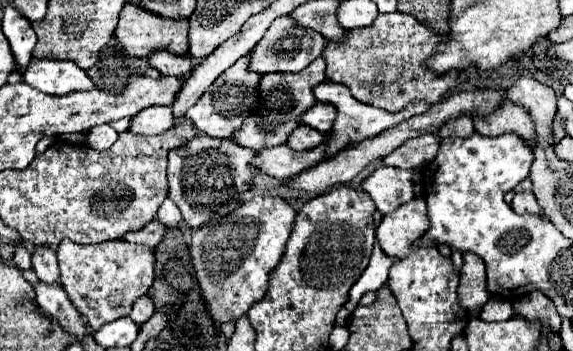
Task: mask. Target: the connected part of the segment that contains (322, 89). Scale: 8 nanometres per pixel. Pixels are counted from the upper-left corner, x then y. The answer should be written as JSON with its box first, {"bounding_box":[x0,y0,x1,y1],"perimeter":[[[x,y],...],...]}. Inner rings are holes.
{"bounding_box":[315,82,429,156],"perimeter":[[[323,82],[317,86],[317,94],[315,98],[319,102],[325,102],[325,104],[333,104],[337,108],[337,116],[335,116],[335,122],[333,122],[333,128],[327,136],[327,148],[325,148],[325,156],[335,156],[339,150],[343,150],[345,146],[353,144],[353,142],[359,142],[359,140],[365,140],[365,138],[371,138],[371,136],[377,136],[381,134],[383,130],[415,116],[415,114],[423,114],[429,104],[427,102],[411,102],[407,106],[407,110],[401,110],[397,114],[389,114],[387,110],[381,110],[381,108],[373,108],[373,106],[367,106],[367,104],[361,104],[359,100],[353,98],[351,90],[347,90],[347,86],[343,84],[335,84],[335,82]]]}

